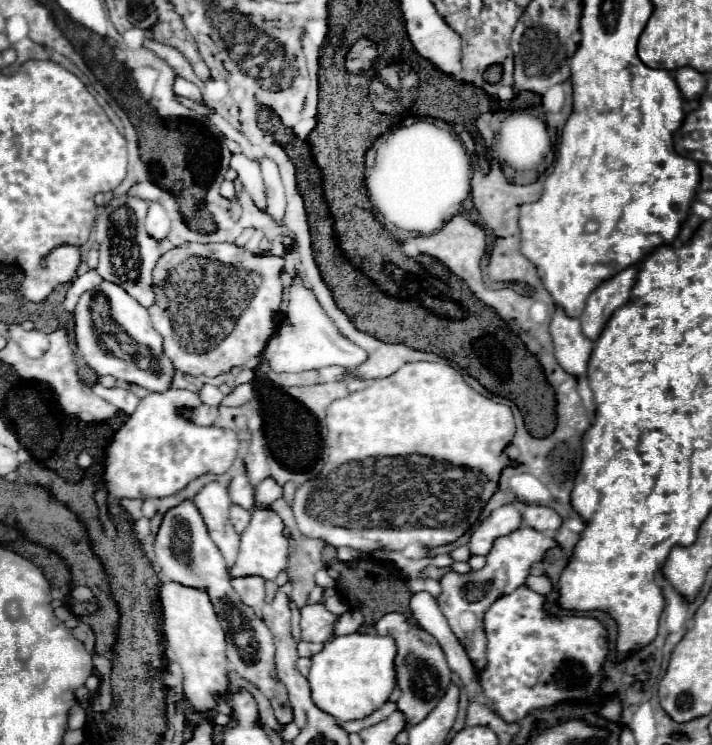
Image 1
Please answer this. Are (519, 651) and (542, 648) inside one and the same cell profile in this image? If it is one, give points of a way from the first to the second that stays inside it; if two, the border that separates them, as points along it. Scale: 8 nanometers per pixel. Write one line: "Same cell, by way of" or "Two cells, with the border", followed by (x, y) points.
Same cell, by way of (530, 651)

